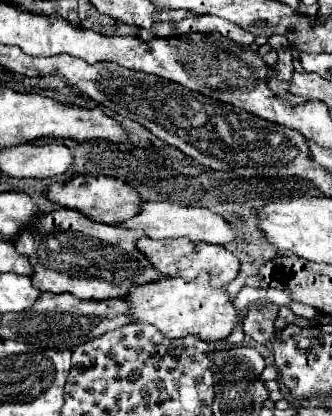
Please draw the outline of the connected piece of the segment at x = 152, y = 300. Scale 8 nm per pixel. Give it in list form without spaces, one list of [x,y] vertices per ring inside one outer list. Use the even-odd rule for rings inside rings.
[[[164,277],[158,283],[148,283],[132,289],[128,293],[132,301],[130,313],[138,323],[156,325],[168,339],[180,339],[186,335],[200,335],[204,341],[220,341],[226,339],[238,323],[244,321],[248,315],[248,307],[236,309],[234,299],[230,299],[228,291],[222,287],[212,287],[210,279],[196,281],[182,281]]]

